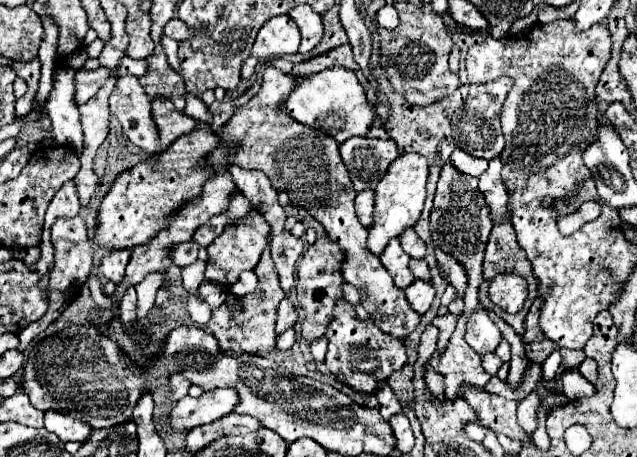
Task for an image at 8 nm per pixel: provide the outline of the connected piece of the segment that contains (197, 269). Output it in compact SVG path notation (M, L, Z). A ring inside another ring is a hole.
M196 261L196 263L192 263L192 267L186 267L182 271L182 279L184 279L184 289L186 291L196 291L200 287L200 283L204 281L204 269L206 269L206 263L204 261Z

